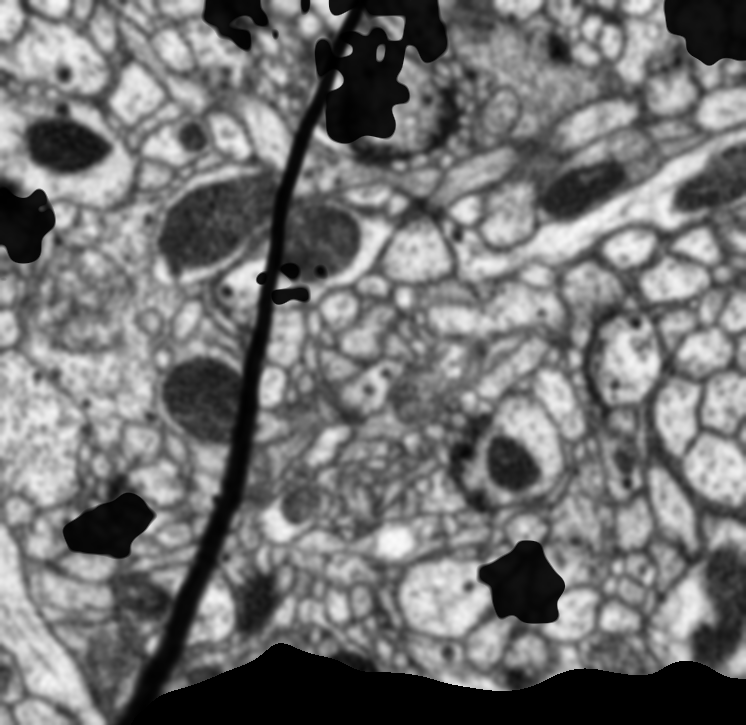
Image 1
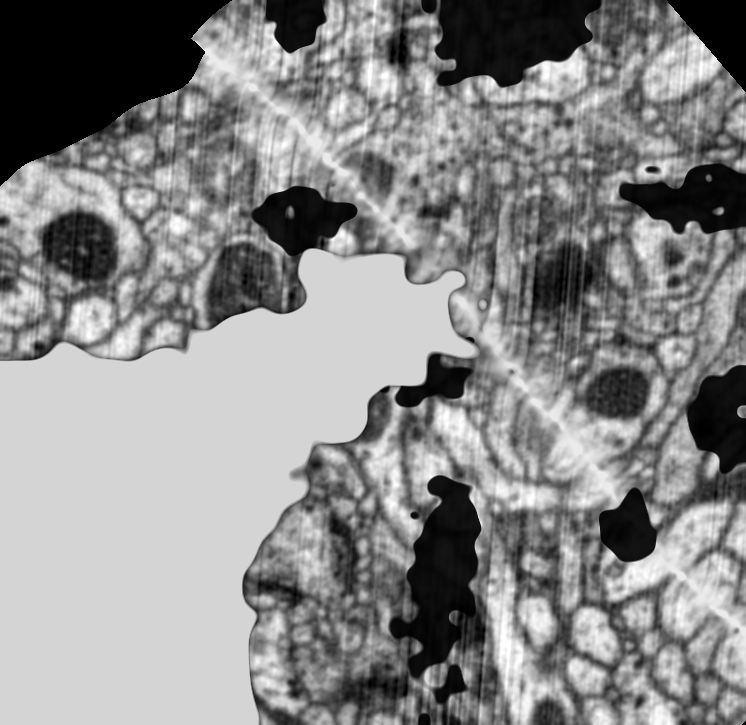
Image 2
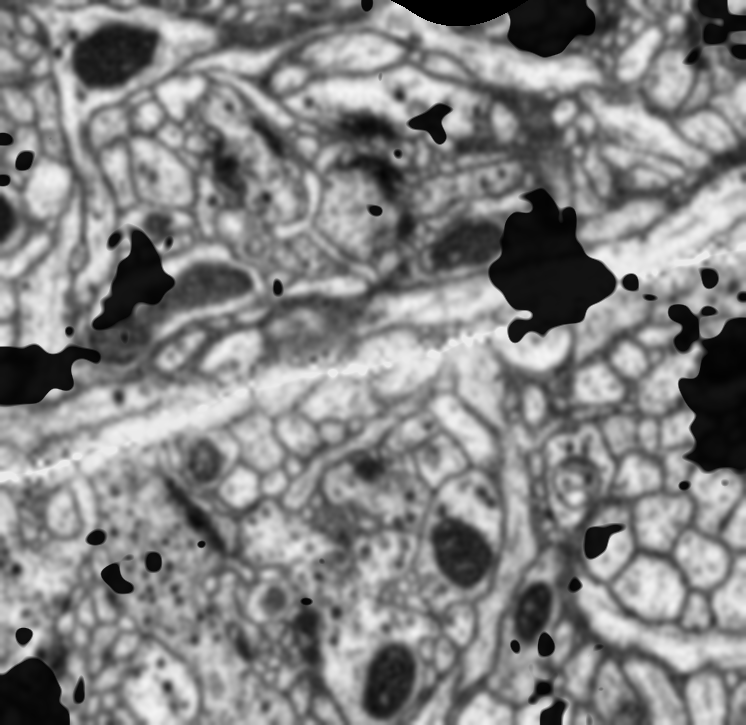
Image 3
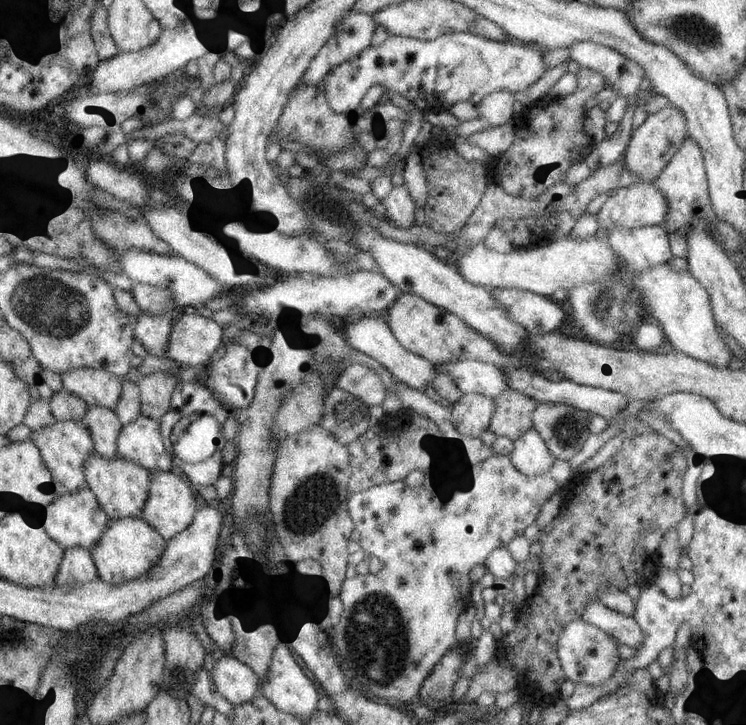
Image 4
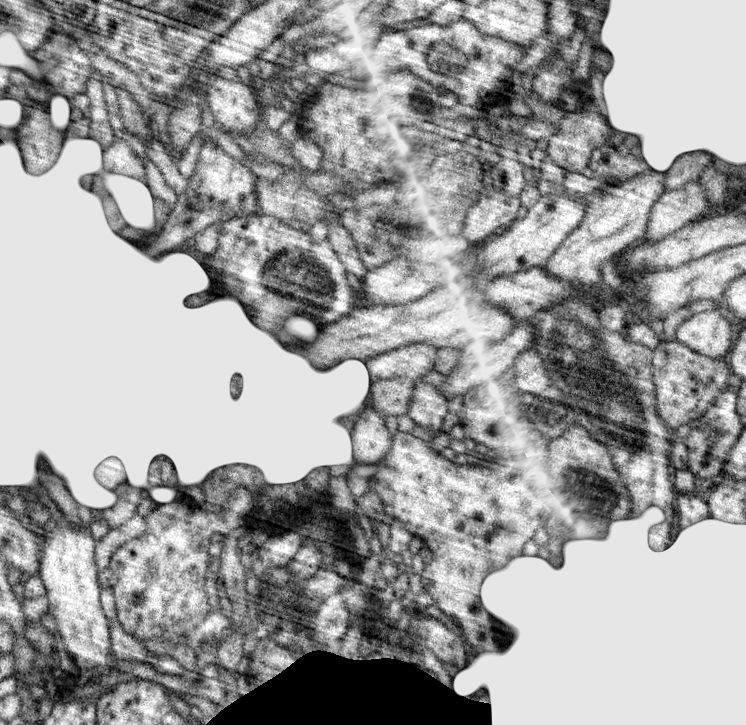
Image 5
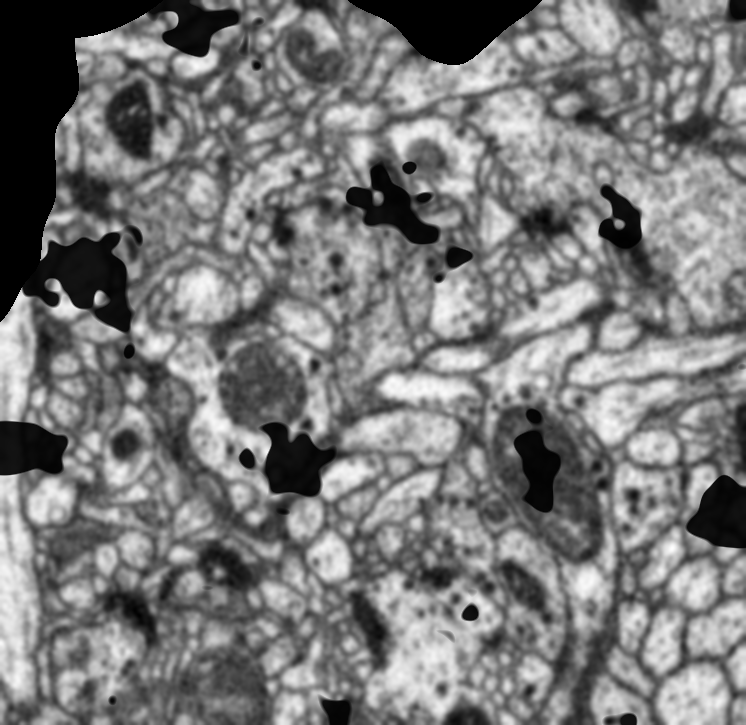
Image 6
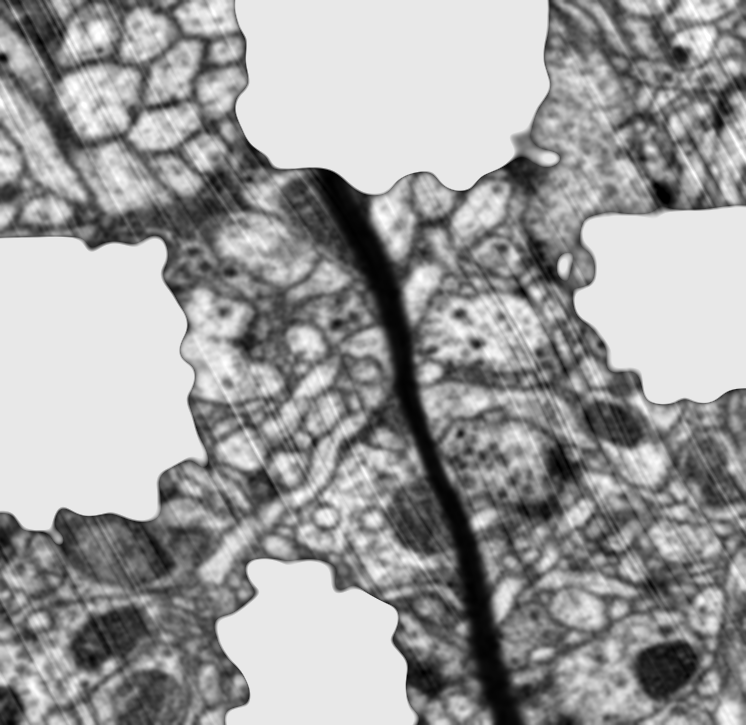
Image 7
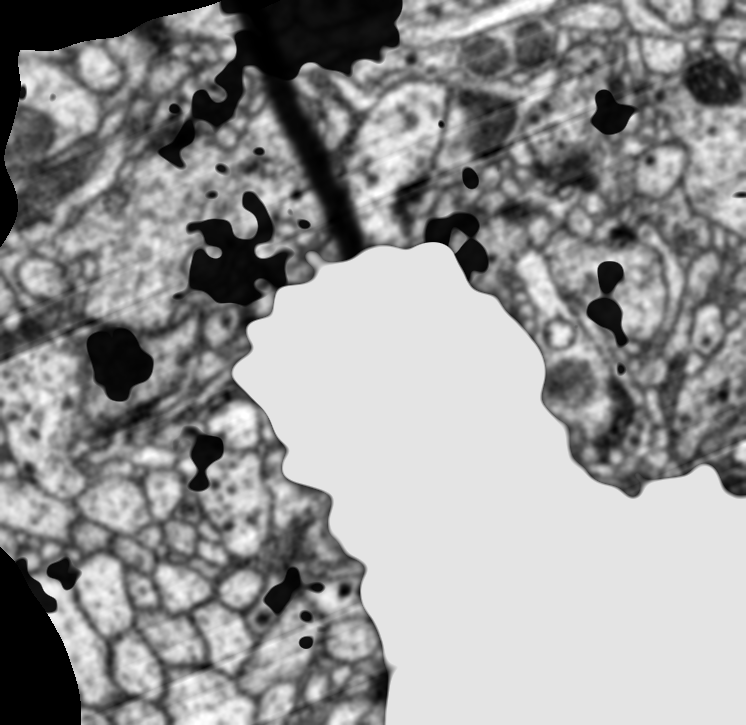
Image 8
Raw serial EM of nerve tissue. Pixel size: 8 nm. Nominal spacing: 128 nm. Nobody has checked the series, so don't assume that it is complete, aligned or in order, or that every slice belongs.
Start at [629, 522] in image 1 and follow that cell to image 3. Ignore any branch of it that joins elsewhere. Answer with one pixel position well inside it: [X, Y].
[579, 669]

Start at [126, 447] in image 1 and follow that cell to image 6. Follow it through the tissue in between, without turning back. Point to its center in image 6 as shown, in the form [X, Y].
[135, 548]

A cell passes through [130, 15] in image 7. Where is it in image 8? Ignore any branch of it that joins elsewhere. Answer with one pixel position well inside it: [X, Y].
[139, 671]

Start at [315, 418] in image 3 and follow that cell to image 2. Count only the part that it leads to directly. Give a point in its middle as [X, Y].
[464, 441]

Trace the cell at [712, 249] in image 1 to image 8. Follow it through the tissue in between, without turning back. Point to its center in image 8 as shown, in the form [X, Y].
[165, 487]

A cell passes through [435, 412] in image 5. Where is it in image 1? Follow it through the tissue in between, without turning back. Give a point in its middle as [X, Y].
[338, 308]

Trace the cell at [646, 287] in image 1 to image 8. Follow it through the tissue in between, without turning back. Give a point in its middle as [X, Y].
[235, 424]

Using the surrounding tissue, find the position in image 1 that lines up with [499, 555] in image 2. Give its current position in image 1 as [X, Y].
[533, 260]

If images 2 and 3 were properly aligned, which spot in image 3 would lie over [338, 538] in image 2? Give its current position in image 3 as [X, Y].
[386, 237]

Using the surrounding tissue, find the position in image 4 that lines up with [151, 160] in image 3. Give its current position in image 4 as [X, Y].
[654, 137]

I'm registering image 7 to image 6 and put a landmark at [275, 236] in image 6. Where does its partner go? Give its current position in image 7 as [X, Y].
[530, 523]

